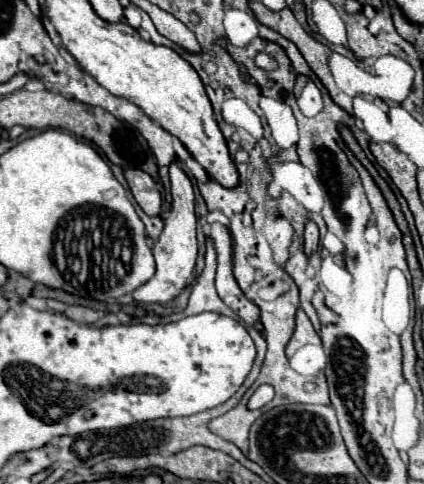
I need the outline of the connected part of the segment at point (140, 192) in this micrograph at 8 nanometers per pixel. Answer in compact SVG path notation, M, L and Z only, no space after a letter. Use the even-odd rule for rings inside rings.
M126 169L124 177L126 177L128 187L130 187L136 203L140 205L140 209L146 215L158 215L162 197L160 197L160 191L158 191L154 179L140 169Z

